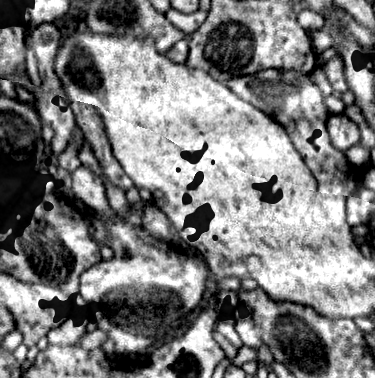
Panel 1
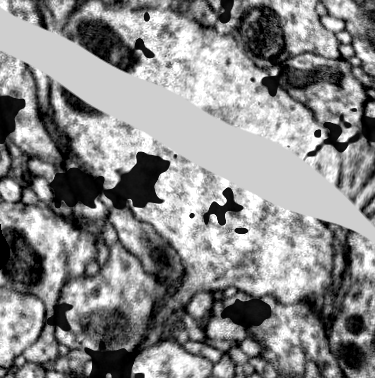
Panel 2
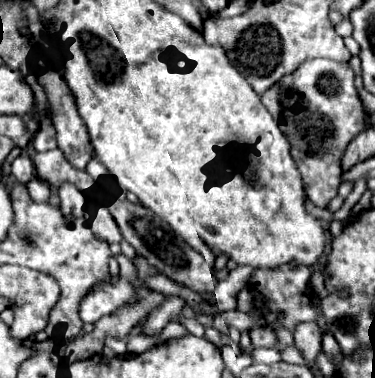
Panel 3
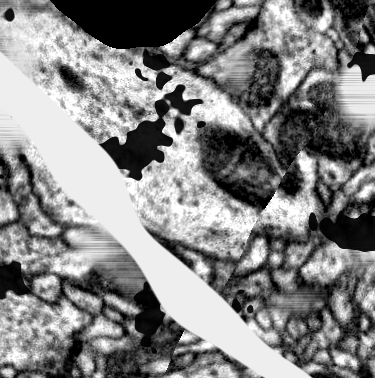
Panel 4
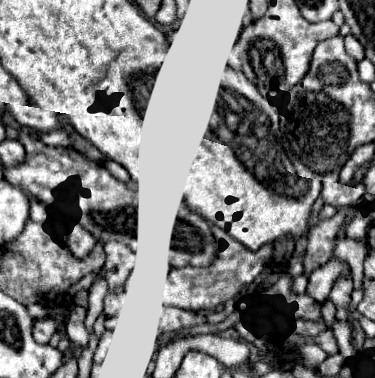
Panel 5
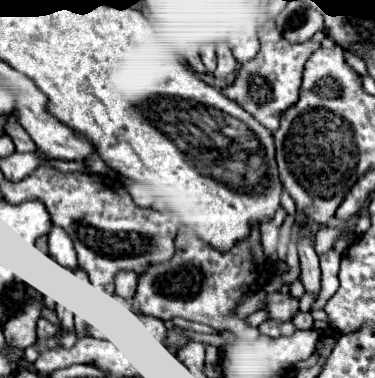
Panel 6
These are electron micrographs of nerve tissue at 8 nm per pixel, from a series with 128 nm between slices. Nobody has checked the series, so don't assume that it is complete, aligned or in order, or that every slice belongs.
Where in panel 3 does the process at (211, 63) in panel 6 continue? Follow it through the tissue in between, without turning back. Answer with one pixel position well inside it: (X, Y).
(215, 3)

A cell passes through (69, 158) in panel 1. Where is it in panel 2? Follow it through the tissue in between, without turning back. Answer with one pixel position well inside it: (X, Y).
(42, 189)

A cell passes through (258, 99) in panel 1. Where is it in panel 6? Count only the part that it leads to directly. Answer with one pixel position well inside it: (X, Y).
(337, 131)

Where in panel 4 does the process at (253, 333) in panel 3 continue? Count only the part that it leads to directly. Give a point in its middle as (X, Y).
(298, 328)

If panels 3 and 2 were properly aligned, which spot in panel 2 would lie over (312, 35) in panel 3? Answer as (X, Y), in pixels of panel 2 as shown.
(311, 26)

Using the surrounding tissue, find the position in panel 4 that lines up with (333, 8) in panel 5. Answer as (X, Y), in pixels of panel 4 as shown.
(324, 21)

